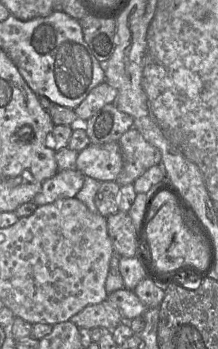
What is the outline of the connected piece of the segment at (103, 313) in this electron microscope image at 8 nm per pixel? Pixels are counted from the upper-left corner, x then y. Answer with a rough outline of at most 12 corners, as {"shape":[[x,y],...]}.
{"shape":[[107,299],[86,306],[69,321],[79,328],[112,331],[125,322]]}

